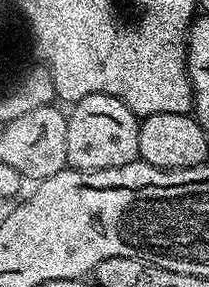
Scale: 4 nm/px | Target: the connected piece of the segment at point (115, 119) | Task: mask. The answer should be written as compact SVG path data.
M90 94L86 98L75 101L71 105L72 112L67 113L66 126L66 158L68 167L77 168L79 172L93 172L94 170L114 170L118 166L126 166L138 159L138 134L140 120L125 106L121 100L110 94Z

